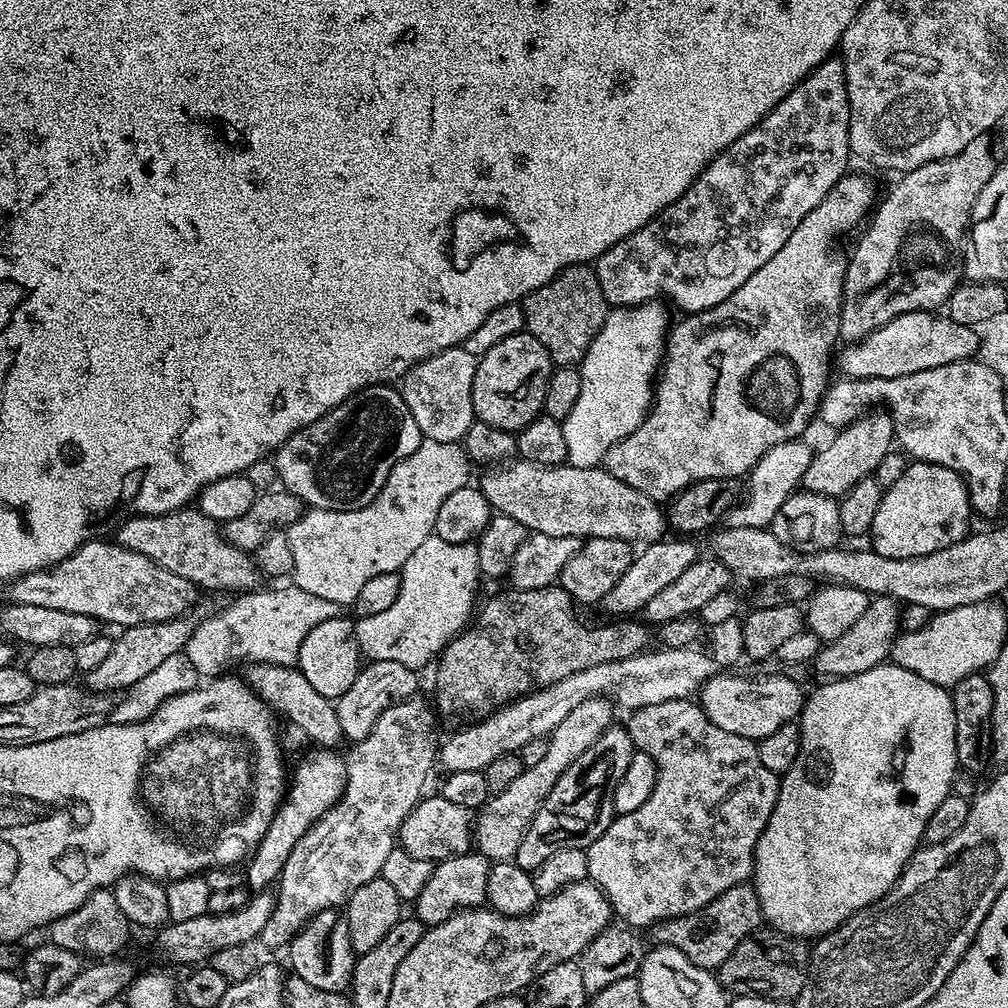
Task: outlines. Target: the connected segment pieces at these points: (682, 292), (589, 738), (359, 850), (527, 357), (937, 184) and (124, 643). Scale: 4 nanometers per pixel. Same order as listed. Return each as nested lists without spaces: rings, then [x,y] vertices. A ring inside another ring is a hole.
[[[829,58],[797,88],[790,90],[762,122],[718,153],[682,198],[666,206],[666,210],[646,222],[646,226],[610,246],[610,250],[596,259],[594,267],[602,294],[609,305],[617,308],[661,300],[673,309],[681,308],[684,314],[710,310],[718,306],[718,302],[726,302],[758,266],[766,266],[766,262],[786,246],[786,238],[794,234],[798,222],[802,222],[802,218],[806,218],[806,214],[810,214],[810,210],[814,210],[849,171],[851,156],[850,98],[846,92],[844,61]]]
[[[608,698],[578,702],[578,706],[574,706],[574,710],[570,710],[570,714],[566,714],[566,718],[562,718],[551,736],[547,737],[549,745],[542,762],[538,762],[536,766],[525,767],[524,772],[518,774],[517,780],[510,782],[506,790],[495,793],[479,809],[474,820],[474,844],[483,856],[493,862],[508,862],[513,859],[522,838],[538,814],[539,807],[550,794],[550,790],[553,790],[558,778],[614,724],[612,708],[614,709],[613,701]]]
[[[415,694],[407,699],[397,699],[382,711],[366,738],[351,745],[352,753],[347,753],[346,756],[348,777],[342,798],[300,839],[298,846],[290,850],[290,858],[286,858],[286,866],[280,871],[280,892],[275,893],[274,914],[270,914],[270,922],[266,922],[259,935],[259,939],[265,940],[270,947],[283,949],[313,916],[327,908],[347,905],[348,899],[354,894],[354,890],[358,890],[358,886],[380,876],[390,850],[397,847],[402,822],[408,817],[410,810],[414,810],[414,806],[420,803],[425,791],[424,783],[428,780],[428,771],[432,764],[434,768],[438,760],[438,712],[421,696]]]
[[[526,330],[510,334],[510,338],[486,350],[486,354],[477,359],[472,383],[476,420],[513,434],[530,426],[530,422],[537,420],[544,411],[546,386],[553,367],[546,346]]]
[[[987,135],[974,138],[974,142],[970,142],[970,146],[966,146],[966,150],[962,150],[958,154],[954,154],[950,158],[942,158],[934,162],[926,162],[926,166],[918,166],[914,170],[903,173],[899,177],[900,180],[888,192],[888,197],[875,207],[874,213],[871,215],[870,223],[863,229],[864,234],[860,241],[856,244],[856,249],[852,252],[852,257],[847,257],[846,267],[844,269],[844,305],[840,311],[840,340],[844,342],[855,342],[864,336],[869,336],[874,330],[878,330],[882,326],[886,326],[886,322],[890,322],[894,318],[898,318],[907,312],[930,312],[947,305],[948,295],[954,291],[956,285],[962,280],[962,264],[958,257],[962,252],[962,245],[966,239],[966,233],[969,229],[969,216],[971,208],[974,206],[975,198],[982,192],[982,188],[986,186],[990,178],[996,173],[998,167],[998,159],[992,153],[994,144],[988,141]]]
[[[177,618],[123,629],[119,633],[121,636],[117,635],[113,639],[110,655],[103,660],[102,666],[94,666],[94,670],[83,673],[83,683],[91,691],[101,694],[113,694],[112,692],[118,688],[127,690],[142,678],[146,678],[146,674],[157,669],[167,657],[182,652],[191,636],[193,627],[193,621],[188,621],[188,618]]]

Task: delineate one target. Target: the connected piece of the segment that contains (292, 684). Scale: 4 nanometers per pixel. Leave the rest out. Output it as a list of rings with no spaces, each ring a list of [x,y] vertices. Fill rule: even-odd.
[[[249,663],[245,669],[244,680],[248,687],[275,713],[282,718],[286,717],[284,719],[289,723],[303,728],[311,743],[317,747],[333,749],[338,746],[336,744],[339,741],[343,741],[333,699],[316,690],[297,667]]]

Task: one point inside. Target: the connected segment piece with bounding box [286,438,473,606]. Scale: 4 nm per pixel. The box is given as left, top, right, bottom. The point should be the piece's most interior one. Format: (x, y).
(335, 553)

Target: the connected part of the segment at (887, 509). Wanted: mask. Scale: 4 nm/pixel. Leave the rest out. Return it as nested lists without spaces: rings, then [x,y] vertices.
[[[912,462],[902,478],[884,490],[878,514],[874,514],[870,548],[886,558],[918,558],[922,554],[934,554],[934,550],[946,550],[946,546],[954,546],[954,542],[969,535],[968,519],[973,516],[964,477],[946,466]]]

